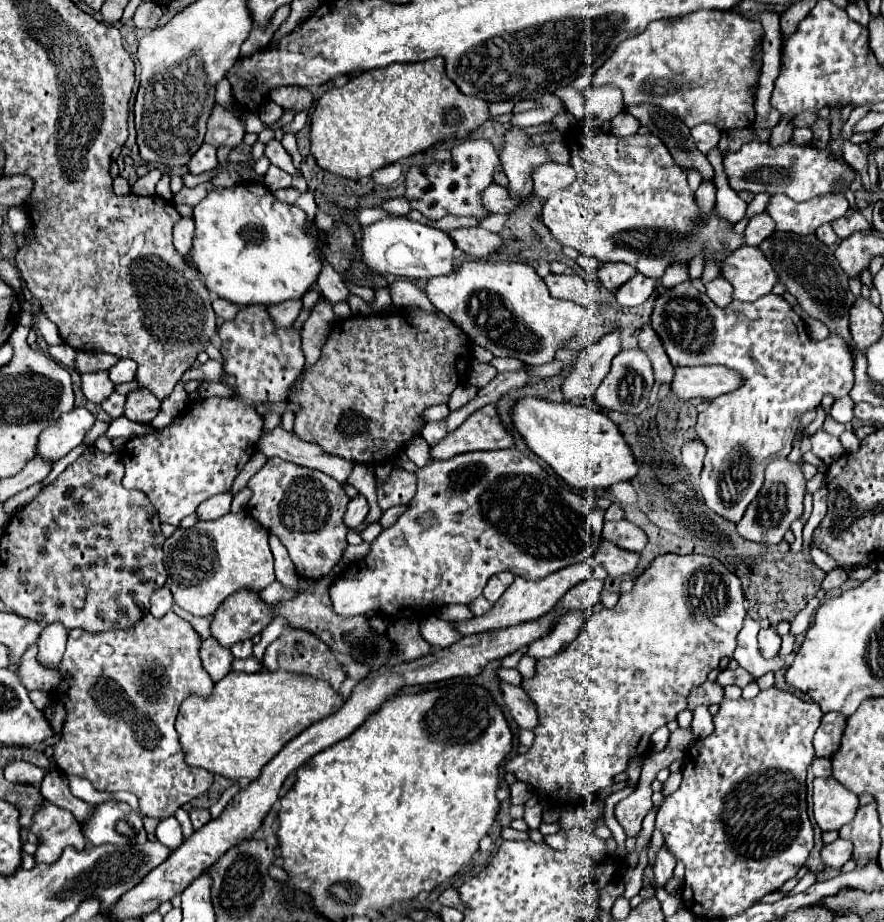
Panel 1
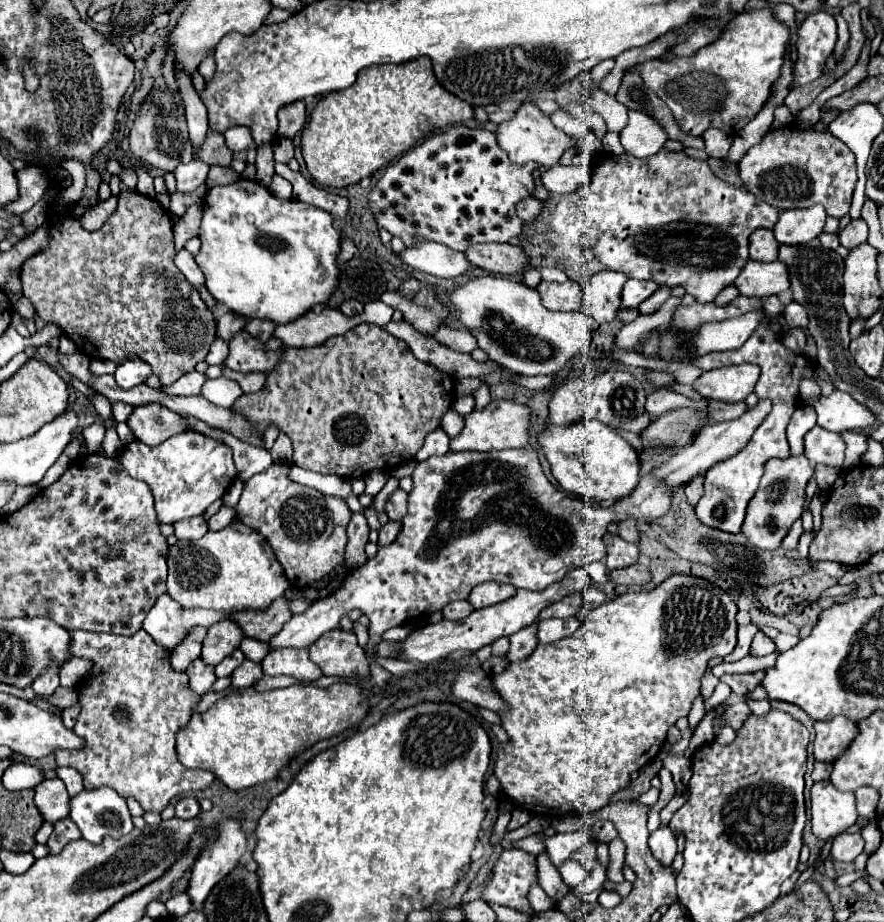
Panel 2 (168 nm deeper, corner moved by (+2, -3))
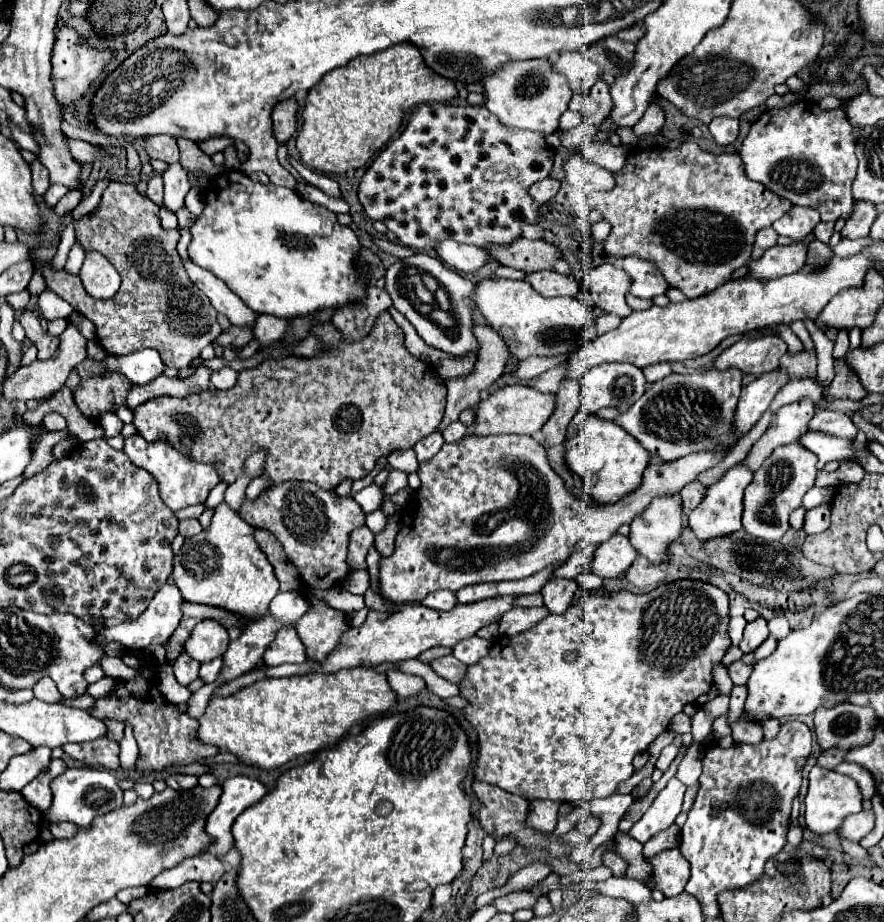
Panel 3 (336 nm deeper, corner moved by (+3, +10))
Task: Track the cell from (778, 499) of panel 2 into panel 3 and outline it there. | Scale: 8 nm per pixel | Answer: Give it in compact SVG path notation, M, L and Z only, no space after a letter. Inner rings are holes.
M800 443L782 445L764 459L762 467L754 473L752 483L744 491L744 515L742 525L754 537L764 541L780 541L788 531L788 515L800 507L802 495L814 485L816 479L816 455Z

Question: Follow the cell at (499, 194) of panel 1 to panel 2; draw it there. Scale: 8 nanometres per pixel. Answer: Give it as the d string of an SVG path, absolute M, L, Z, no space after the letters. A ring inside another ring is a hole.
M529 196L529 198L525 198L525 200L521 200L517 204L517 216L521 220L525 220L525 222L533 220L541 210L543 210L543 202L537 200L537 198L533 198L533 196Z

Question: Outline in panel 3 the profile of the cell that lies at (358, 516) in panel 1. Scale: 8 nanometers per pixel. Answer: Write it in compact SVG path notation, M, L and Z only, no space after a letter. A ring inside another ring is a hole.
M360 525L350 533L348 559L346 559L350 573L366 569L366 553L372 547L372 543L374 543L374 533L366 525Z

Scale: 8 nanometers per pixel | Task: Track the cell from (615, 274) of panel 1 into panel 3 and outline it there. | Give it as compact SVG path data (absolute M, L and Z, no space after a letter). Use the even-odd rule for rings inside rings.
M602 263L592 269L592 273L588 275L588 287L598 309L606 313L616 313L620 317L626 317L632 311L624 301L630 281L620 265Z

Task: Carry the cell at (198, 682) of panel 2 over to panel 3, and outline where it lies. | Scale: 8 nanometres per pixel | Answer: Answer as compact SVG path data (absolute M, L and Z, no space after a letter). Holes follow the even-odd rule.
M186 651L180 653L180 657L174 661L174 677L178 679L180 685L190 685L194 679L198 679L200 663L194 661Z

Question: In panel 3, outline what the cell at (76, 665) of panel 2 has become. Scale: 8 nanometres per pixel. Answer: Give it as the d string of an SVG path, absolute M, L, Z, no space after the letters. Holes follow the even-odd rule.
M166 583L166 585L160 587L160 591L150 601L148 609L136 621L124 621L120 625L114 625L114 627L108 627L108 629L100 631L100 635L96 637L96 643L104 647L110 641L118 641L128 649L146 649L150 645L162 645L172 637L172 633L180 625L180 621L182 621L182 605L184 605L184 599L182 599L180 591L176 589L176 585Z

